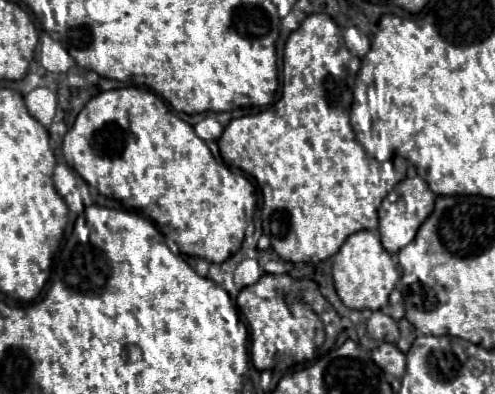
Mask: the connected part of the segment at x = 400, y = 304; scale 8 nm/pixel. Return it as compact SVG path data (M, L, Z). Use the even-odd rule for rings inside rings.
M392 291L390 293L390 303L382 309L386 315L390 315L390 317L394 317L396 321L400 321L402 317L404 317L404 301L402 301L402 293L400 291Z

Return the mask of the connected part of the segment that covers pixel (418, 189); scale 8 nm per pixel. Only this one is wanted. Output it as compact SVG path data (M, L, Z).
M414 177L414 179L406 179L402 181L396 191L392 191L380 205L378 209L380 237L382 237L382 245L386 247L388 253L398 253L402 247L406 247L418 227L426 221L426 217L432 213L434 209L434 193L428 189L428 185L420 179L420 177Z

